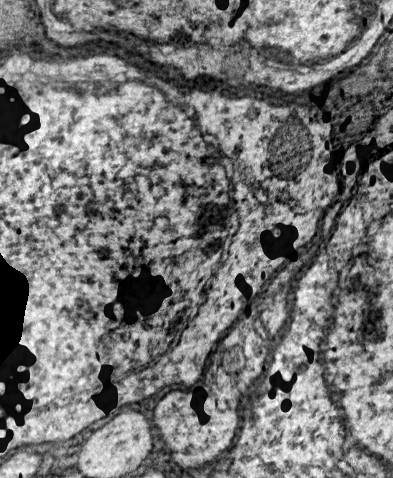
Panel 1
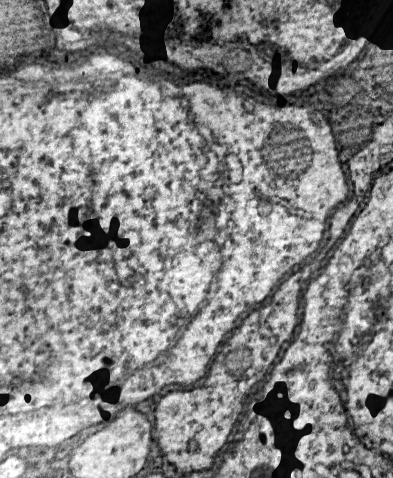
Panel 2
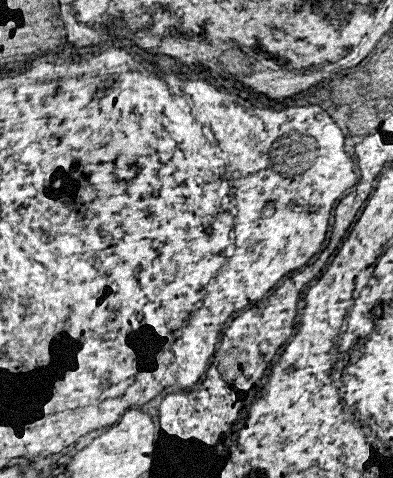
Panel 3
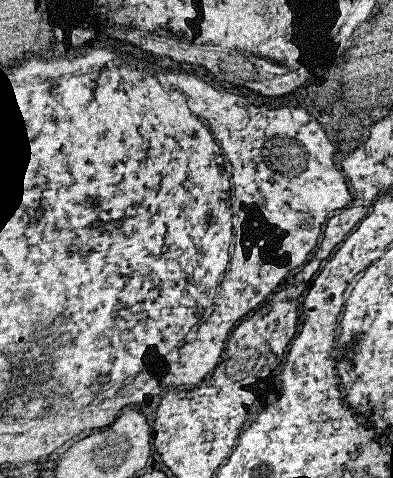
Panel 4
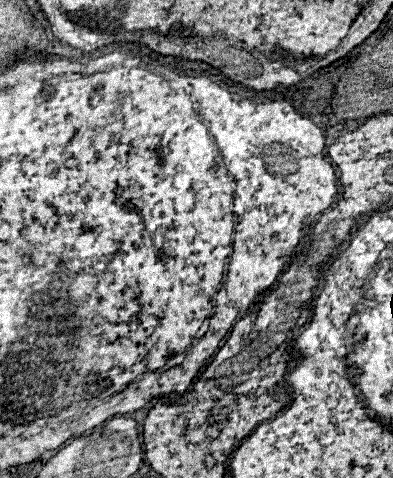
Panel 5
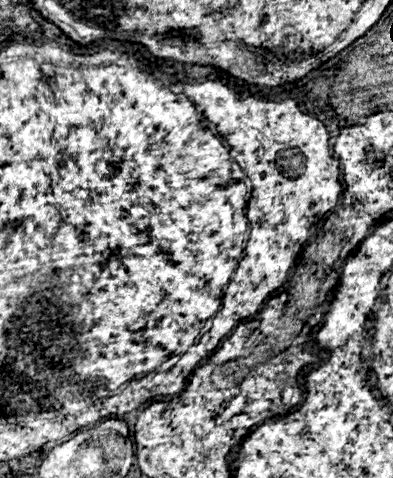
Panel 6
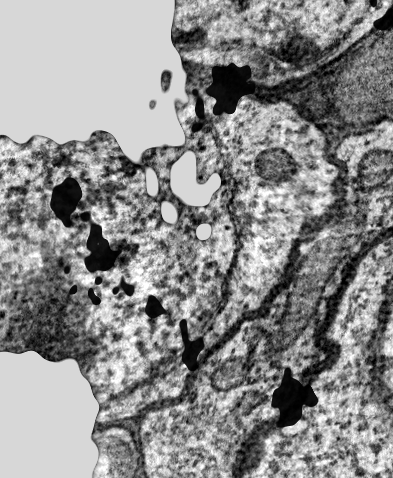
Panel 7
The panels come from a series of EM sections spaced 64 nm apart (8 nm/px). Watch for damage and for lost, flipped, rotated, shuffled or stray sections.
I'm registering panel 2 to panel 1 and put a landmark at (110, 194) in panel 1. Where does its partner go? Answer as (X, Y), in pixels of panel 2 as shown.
(113, 189)

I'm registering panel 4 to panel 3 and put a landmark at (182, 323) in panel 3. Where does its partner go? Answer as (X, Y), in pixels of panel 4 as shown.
(189, 325)

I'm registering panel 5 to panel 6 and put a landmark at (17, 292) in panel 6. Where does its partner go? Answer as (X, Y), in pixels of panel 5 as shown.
(27, 284)

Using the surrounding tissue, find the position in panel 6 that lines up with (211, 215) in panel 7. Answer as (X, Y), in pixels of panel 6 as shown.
(219, 221)

